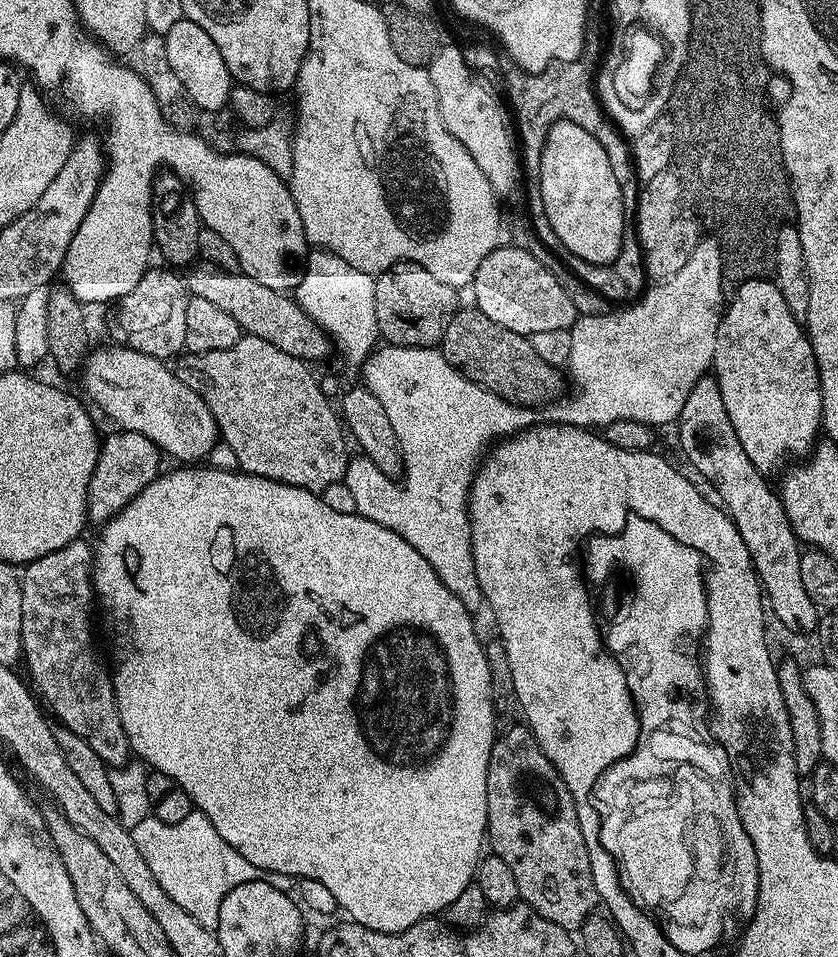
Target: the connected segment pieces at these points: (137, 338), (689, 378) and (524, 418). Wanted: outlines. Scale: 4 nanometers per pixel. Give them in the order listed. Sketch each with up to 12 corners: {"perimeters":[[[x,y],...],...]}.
{"perimeters":[[[149,267],[115,305],[117,345],[168,362],[185,351],[190,293]],[[694,274],[570,329],[551,423],[675,425],[721,316]],[[436,346],[377,347],[363,387],[402,482],[353,455],[356,515],[394,530],[473,614],[468,494],[537,423]]]}

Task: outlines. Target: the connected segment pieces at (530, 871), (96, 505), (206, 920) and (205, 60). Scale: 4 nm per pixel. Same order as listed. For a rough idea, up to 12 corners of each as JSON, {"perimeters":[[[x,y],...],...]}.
{"perimeters":[[[527,723],[493,742],[486,840],[520,900],[578,930],[589,837]],[[141,432],[103,437],[87,523],[103,526],[162,471]],[[199,810],[130,828],[158,886],[215,929],[265,879]],[[187,18],[163,33],[197,109],[227,109],[234,81],[214,38]]]}

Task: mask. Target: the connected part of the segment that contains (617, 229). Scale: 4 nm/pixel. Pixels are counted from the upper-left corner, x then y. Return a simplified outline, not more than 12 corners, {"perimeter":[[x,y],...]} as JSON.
{"perimeter":[[573,120],[544,133],[542,206],[568,256],[611,266],[624,196]]}

